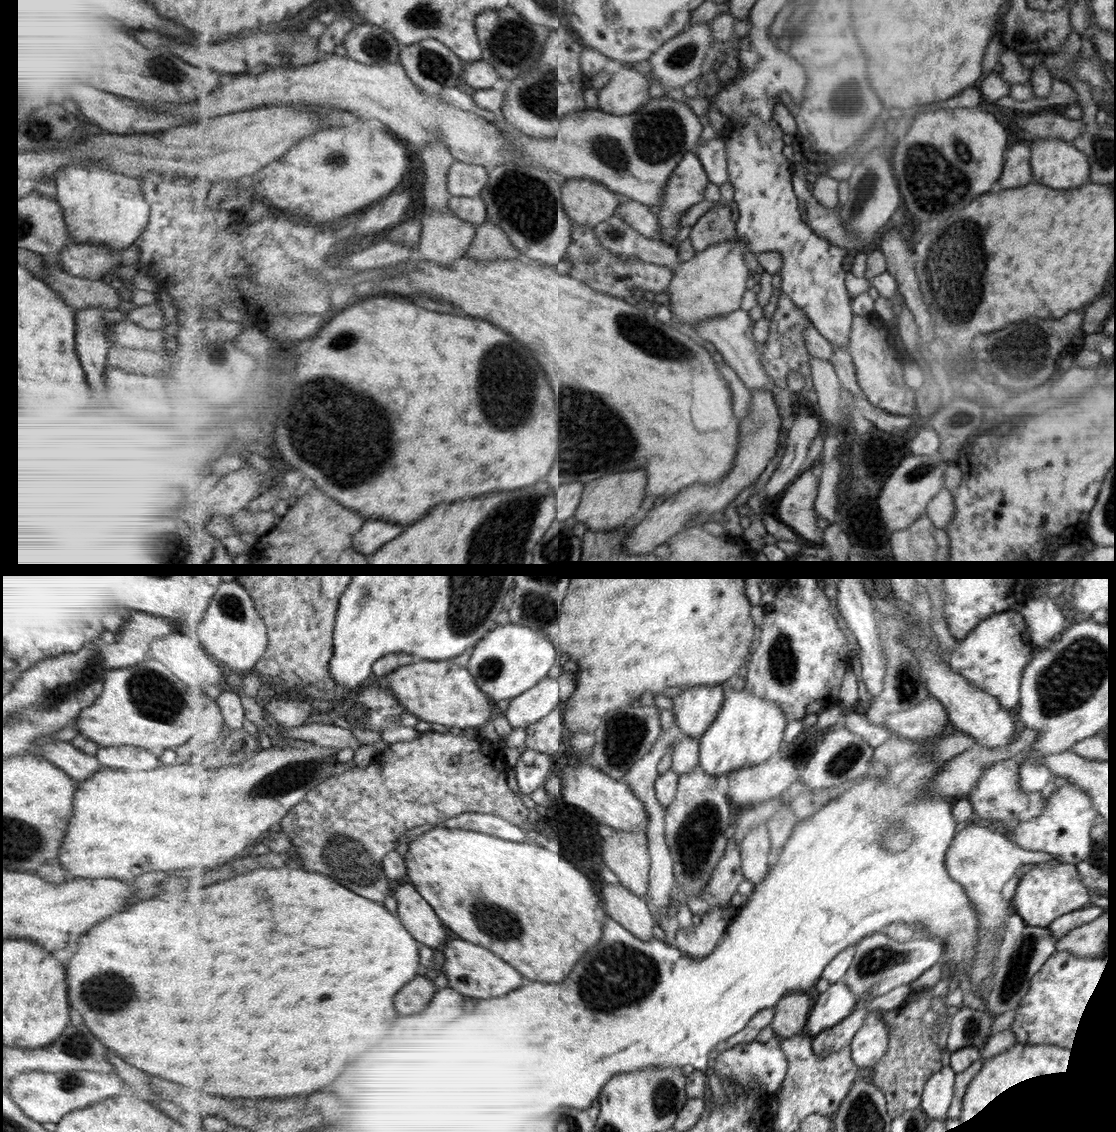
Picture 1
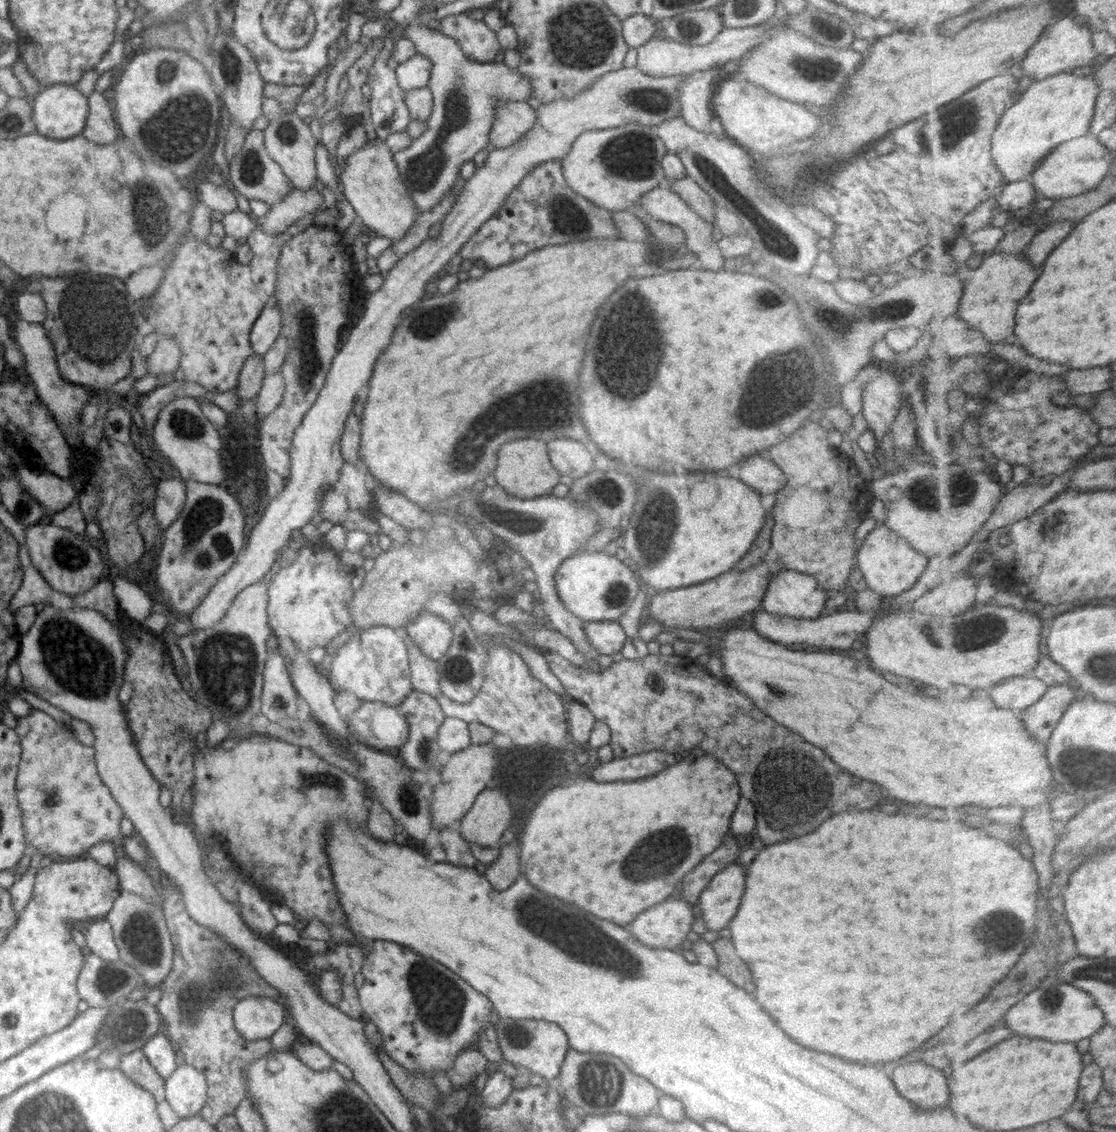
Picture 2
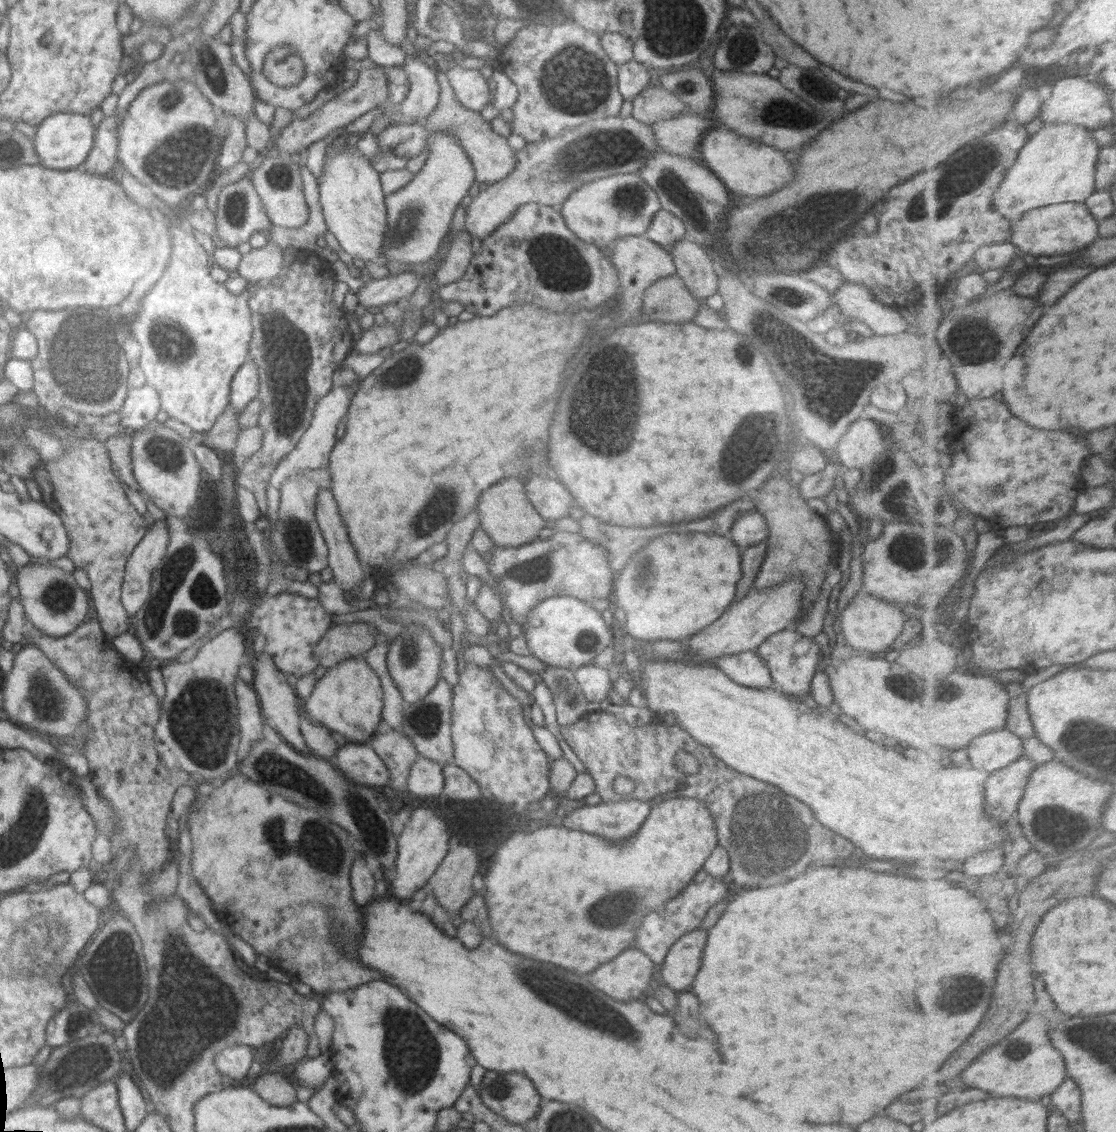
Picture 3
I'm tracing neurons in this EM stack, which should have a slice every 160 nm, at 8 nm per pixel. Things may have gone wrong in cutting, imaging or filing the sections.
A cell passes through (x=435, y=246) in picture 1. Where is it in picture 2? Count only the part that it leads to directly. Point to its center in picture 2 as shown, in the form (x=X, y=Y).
(x=662, y=203)

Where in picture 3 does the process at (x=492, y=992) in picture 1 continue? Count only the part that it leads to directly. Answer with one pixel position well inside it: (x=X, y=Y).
(x=628, y=977)

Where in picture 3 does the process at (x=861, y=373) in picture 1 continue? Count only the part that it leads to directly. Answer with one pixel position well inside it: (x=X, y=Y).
(x=194, y=334)

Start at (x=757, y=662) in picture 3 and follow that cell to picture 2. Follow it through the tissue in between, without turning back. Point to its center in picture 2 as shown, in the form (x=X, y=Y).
(x=838, y=632)

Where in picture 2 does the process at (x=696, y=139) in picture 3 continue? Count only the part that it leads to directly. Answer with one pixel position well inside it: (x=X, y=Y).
(x=695, y=90)

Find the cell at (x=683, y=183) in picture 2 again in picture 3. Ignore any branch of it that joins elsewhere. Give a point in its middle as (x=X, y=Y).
(x=692, y=262)

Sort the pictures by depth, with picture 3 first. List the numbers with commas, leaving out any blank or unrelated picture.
3, 2, 1

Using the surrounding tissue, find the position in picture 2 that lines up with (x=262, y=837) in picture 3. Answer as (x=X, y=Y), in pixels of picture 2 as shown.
(x=284, y=797)

